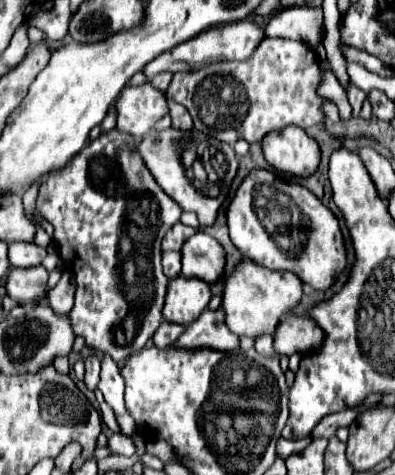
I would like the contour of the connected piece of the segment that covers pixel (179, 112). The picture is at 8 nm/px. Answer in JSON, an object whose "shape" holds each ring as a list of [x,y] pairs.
{"shape":[[[167,98],[167,104],[169,104],[169,114],[171,114],[171,120],[173,120],[173,126],[175,126],[175,128],[179,128],[179,130],[189,130],[189,128],[193,128],[191,116],[189,116],[189,112],[185,110],[185,106],[177,104],[173,98]]]}

